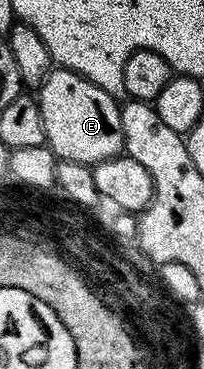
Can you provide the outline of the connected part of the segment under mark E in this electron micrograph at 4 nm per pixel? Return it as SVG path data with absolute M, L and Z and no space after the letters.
M52 69L45 84L39 87L37 97L41 108L41 120L45 120L46 145L51 147L56 159L80 162L91 168L97 162L117 158L124 153L120 103L109 92L97 88L97 84L93 84L88 78L83 78L72 70Z

